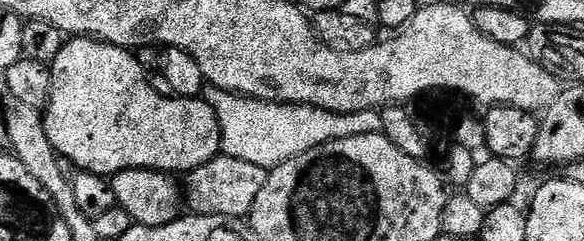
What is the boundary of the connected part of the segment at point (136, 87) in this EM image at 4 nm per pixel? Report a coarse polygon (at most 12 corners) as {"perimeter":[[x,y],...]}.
{"perimeter":[[131,49],[56,54],[48,138],[75,169],[187,174],[222,151],[202,98]]}

